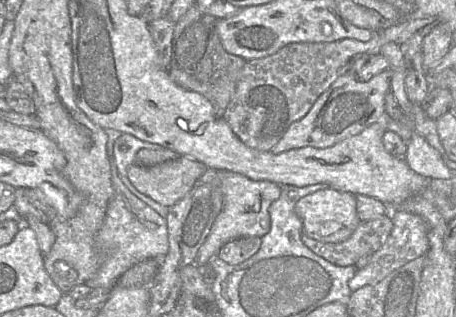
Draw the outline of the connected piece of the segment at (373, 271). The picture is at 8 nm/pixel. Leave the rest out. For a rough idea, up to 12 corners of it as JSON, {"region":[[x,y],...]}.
{"region":[[393,210],[392,231],[356,270],[352,292],[380,282],[429,249],[420,216]]}

